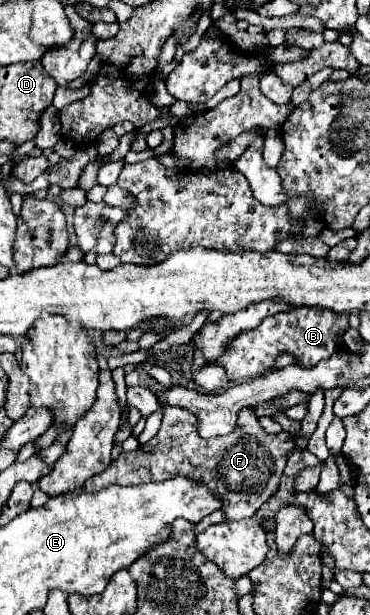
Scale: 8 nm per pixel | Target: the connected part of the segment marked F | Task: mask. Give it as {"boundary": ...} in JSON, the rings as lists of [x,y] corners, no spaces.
{"boundary":[[[165,408],[163,424],[157,436],[133,452],[121,454],[117,460],[109,464],[105,472],[89,478],[85,482],[85,492],[97,492],[111,484],[131,486],[131,484],[143,484],[143,482],[169,480],[175,476],[191,476],[203,482],[205,486],[209,486],[209,490],[215,492],[217,498],[221,498],[223,512],[227,514],[229,520],[243,520],[243,518],[255,516],[255,512],[277,492],[287,456],[293,452],[293,448],[295,448],[295,436],[291,436],[289,432],[267,434],[261,428],[259,420],[255,416],[249,416],[249,412],[241,412],[241,424],[237,424],[237,432],[233,432],[233,436],[217,436],[213,440],[201,440],[197,438],[197,426],[195,426],[193,416],[189,416],[189,412],[181,412],[181,408]]]}

